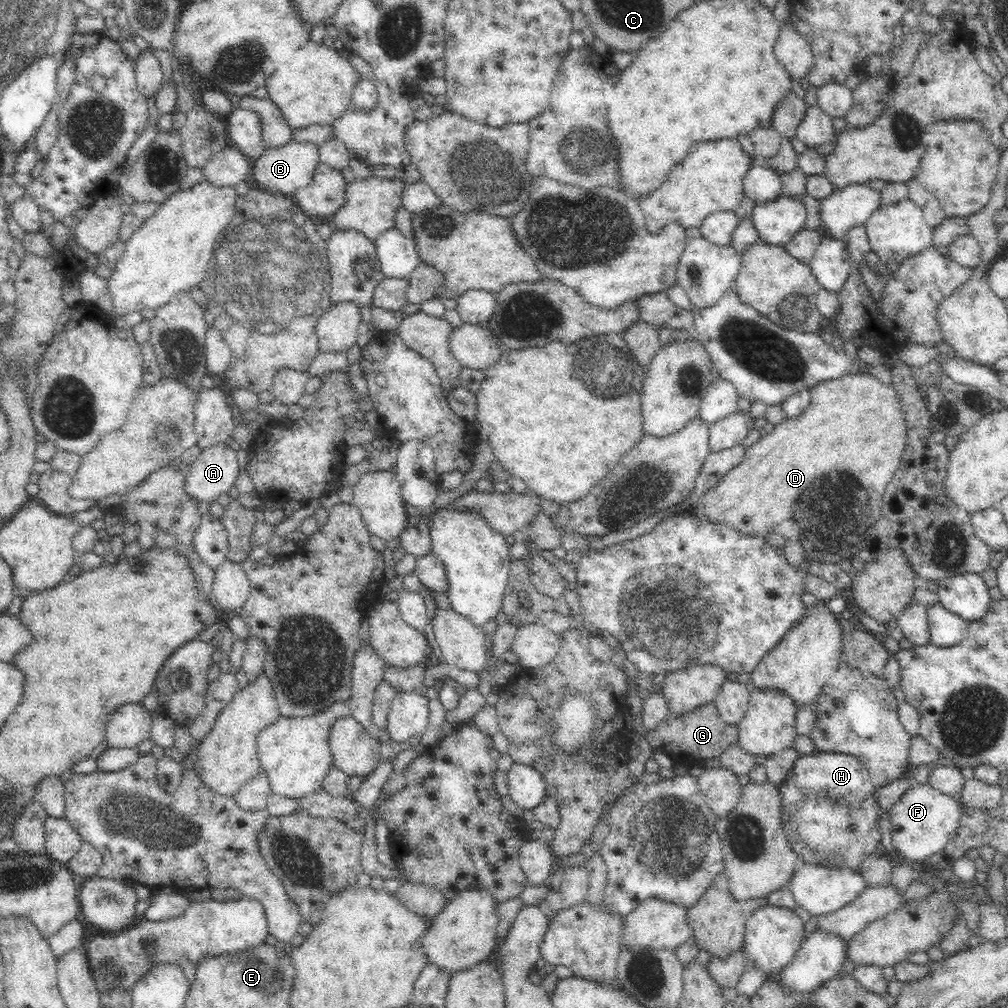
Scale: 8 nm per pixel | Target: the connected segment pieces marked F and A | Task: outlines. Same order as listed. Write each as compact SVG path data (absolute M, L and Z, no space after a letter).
M927 782L914 784L888 811L896 852L905 862L922 868L924 861L934 853L940 852L946 846L950 835L958 828L963 805L958 797L944 794Z
M228 443L215 444L201 450L195 462L186 468L185 490L191 498L196 498L197 502L210 502L214 504L216 500L230 488L235 486L235 481L239 475L239 464L237 452Z

